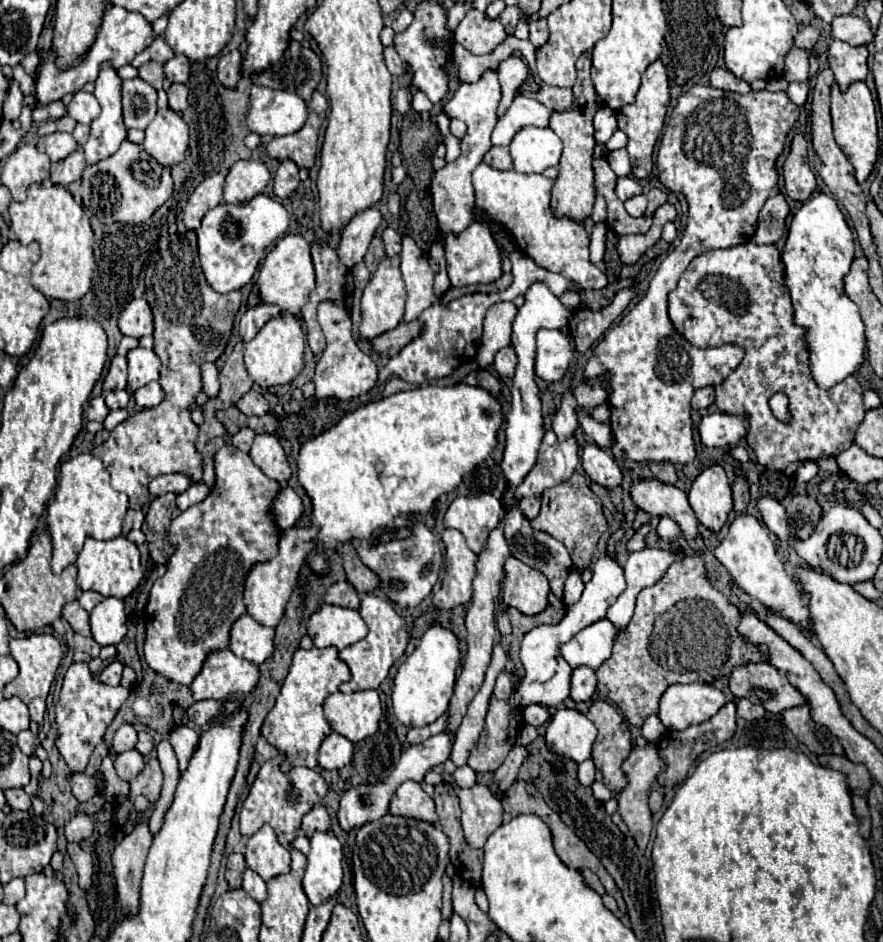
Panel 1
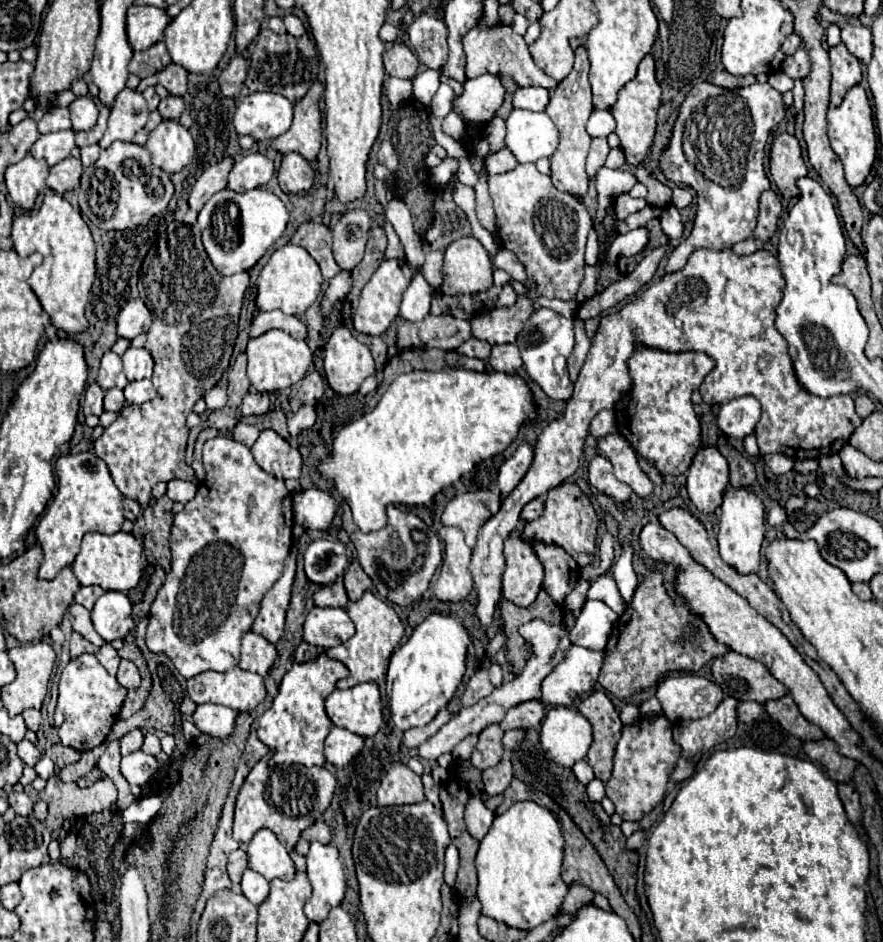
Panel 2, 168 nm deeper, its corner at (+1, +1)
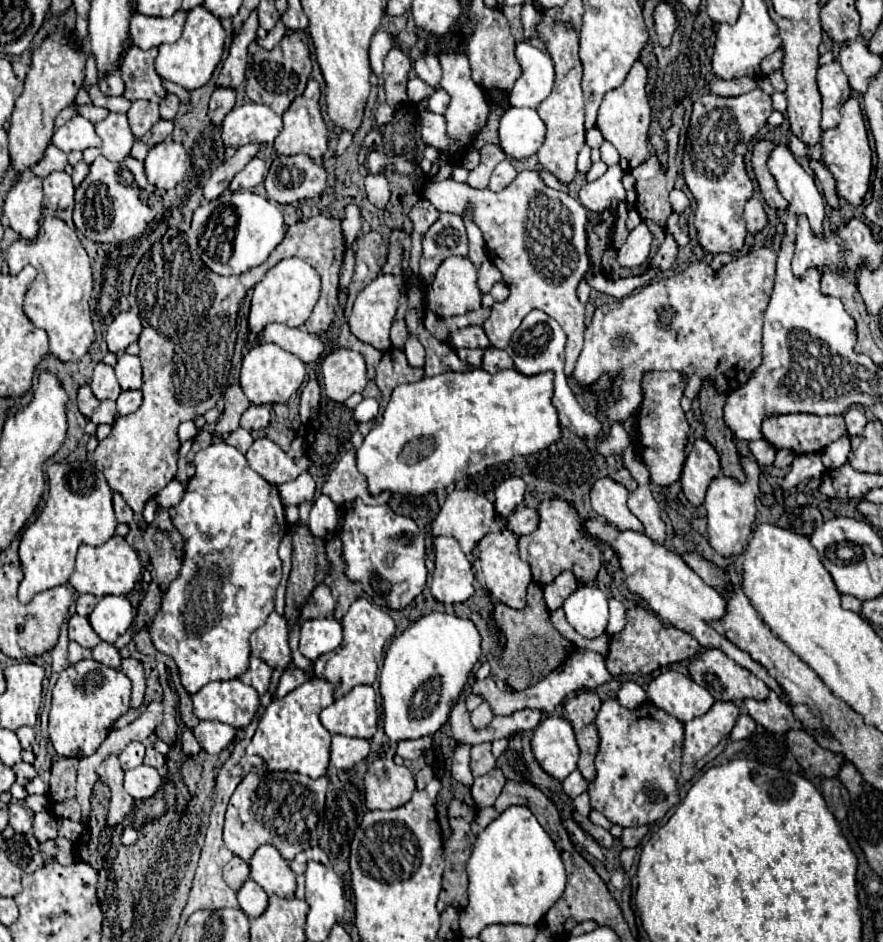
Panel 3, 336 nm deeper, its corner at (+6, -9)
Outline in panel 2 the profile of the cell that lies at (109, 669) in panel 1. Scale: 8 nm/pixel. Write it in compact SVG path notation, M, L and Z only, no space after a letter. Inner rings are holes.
M103 644L103 648L99 648L97 650L97 660L105 666L105 670L111 674L111 676L115 676L117 674L117 666L119 666L119 662L121 662L121 658L119 658L119 654L113 650L113 646L111 644Z

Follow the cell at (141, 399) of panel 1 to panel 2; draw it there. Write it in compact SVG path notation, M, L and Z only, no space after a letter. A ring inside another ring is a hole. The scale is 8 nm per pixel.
M151 380L129 382L123 392L125 392L125 398L127 398L129 404L143 404L143 402L149 402L149 400L153 400L157 396Z

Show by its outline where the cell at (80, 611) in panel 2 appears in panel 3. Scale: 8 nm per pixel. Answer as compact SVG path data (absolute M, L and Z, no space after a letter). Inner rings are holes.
M74 614L68 620L68 634L70 634L70 640L78 642L84 648L94 648L100 642L100 636L92 630L92 626L90 626L86 616Z

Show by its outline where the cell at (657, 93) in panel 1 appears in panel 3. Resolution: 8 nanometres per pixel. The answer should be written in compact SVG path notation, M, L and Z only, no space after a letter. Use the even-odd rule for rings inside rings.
M634 62L622 86L604 94L598 110L596 128L602 132L604 140L612 142L620 152L620 166L624 172L632 172L648 156L648 126L650 126L650 106L646 96L646 68L642 62Z

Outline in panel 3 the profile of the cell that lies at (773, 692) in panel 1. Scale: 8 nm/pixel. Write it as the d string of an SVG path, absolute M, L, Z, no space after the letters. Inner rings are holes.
M708 648L708 650L702 650L700 654L696 654L690 660L688 672L690 672L690 678L694 682L698 682L700 686L704 686L716 700L730 700L730 702L742 702L744 698L764 700L768 696L768 692L770 692L768 686L762 680L758 680L750 670L736 664L732 658L728 658L718 648Z

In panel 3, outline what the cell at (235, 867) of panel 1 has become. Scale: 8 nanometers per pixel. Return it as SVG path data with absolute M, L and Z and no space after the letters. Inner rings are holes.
M234 856L234 858L224 866L224 880L226 880L226 884L228 884L232 890L238 890L248 878L250 878L250 866L248 866L242 858Z

